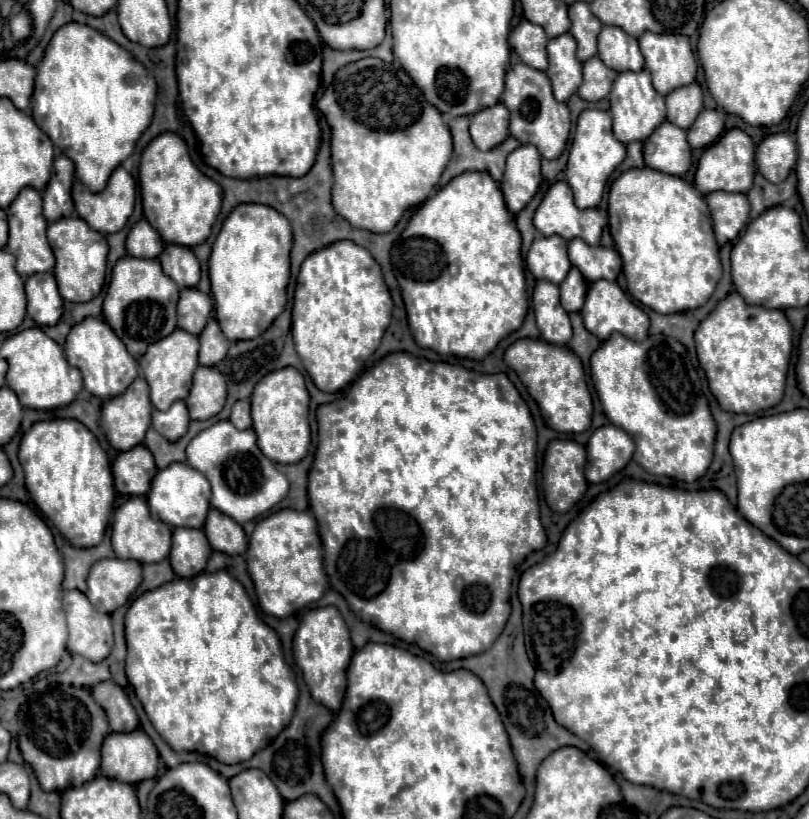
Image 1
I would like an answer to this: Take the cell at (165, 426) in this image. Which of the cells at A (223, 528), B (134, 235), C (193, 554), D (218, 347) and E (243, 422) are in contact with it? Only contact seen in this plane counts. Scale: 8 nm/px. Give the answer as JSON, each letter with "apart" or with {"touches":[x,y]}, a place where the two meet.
{"A":"apart","B":"apart","C":"apart","D":"apart","E":"apart"}

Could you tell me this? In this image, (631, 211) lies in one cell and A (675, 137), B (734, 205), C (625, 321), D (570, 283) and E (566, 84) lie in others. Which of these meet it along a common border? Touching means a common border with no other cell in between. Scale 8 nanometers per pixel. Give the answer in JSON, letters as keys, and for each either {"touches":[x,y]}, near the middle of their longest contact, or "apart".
{"A":{"touches":[662,172]},"B":{"touches":[711,221]},"C":{"touches":[635,300]},"D":"apart","E":"apart"}

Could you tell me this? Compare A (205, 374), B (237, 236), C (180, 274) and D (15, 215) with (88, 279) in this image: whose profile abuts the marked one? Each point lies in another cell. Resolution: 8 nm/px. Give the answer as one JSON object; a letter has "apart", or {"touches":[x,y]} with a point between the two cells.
{"A":"apart","B":"apart","C":"apart","D":{"touches":[50,246]}}

